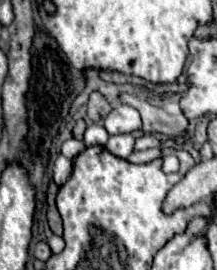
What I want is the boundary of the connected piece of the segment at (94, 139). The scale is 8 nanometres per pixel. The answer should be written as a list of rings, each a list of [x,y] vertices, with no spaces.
[[[90,123],[86,133],[84,133],[84,143],[90,147],[90,145],[106,145],[110,139],[108,131],[100,125],[100,123]]]

